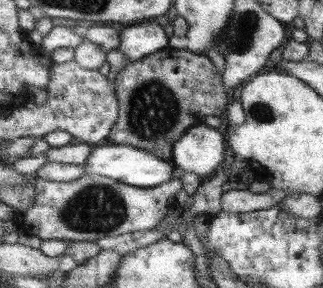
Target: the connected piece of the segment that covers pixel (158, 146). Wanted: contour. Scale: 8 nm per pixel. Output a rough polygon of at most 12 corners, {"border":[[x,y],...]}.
{"border":[[172,46],[116,75],[114,145],[173,162],[228,96],[206,56]]}

